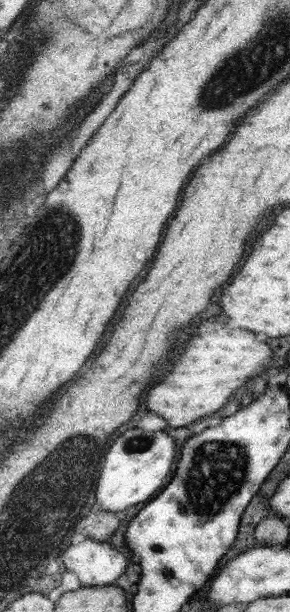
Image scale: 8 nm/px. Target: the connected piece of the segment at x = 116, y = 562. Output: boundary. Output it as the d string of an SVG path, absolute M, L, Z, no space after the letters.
M93 537L76 546L71 545L63 554L63 570L73 572L83 587L122 583L129 568L130 559L125 554L108 541L98 542Z

